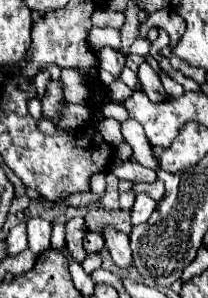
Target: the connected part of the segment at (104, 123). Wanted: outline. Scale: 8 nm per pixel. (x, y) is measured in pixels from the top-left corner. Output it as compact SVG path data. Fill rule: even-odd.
M102 119L98 131L106 143L108 141L124 141L124 135L120 131L120 121L116 121L116 119Z

